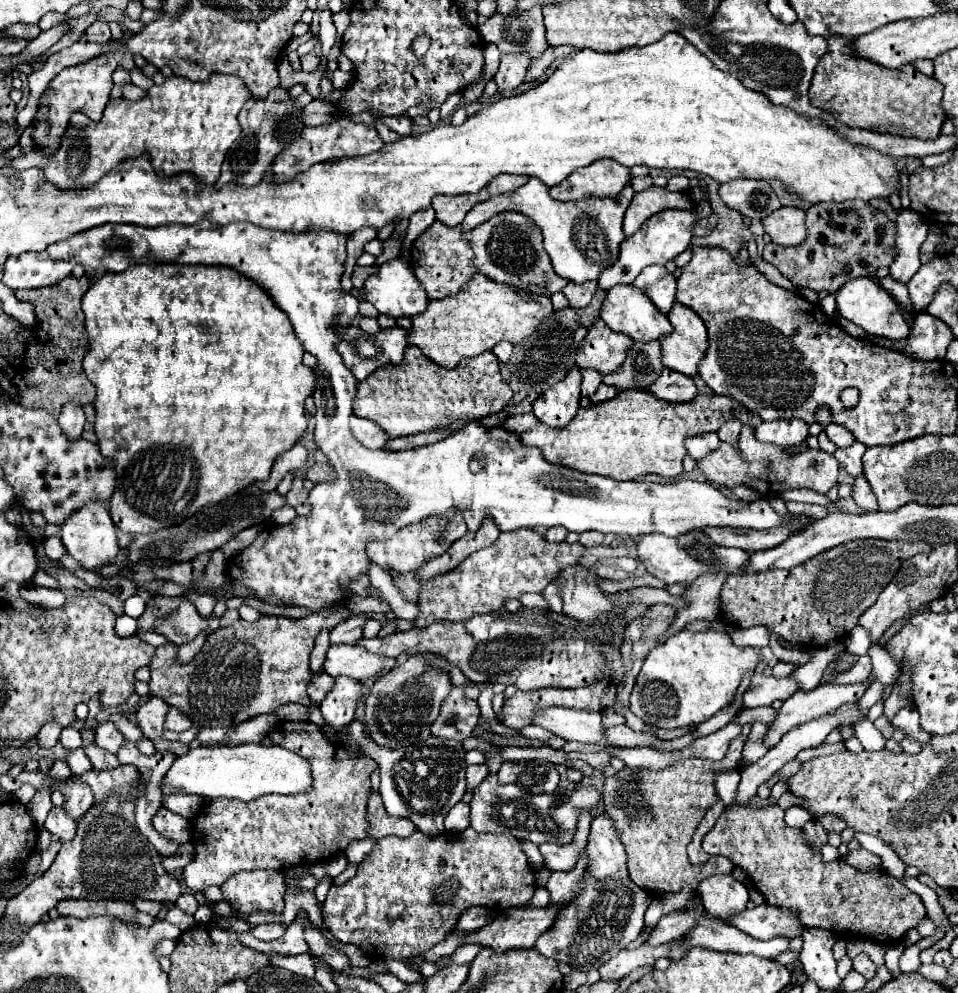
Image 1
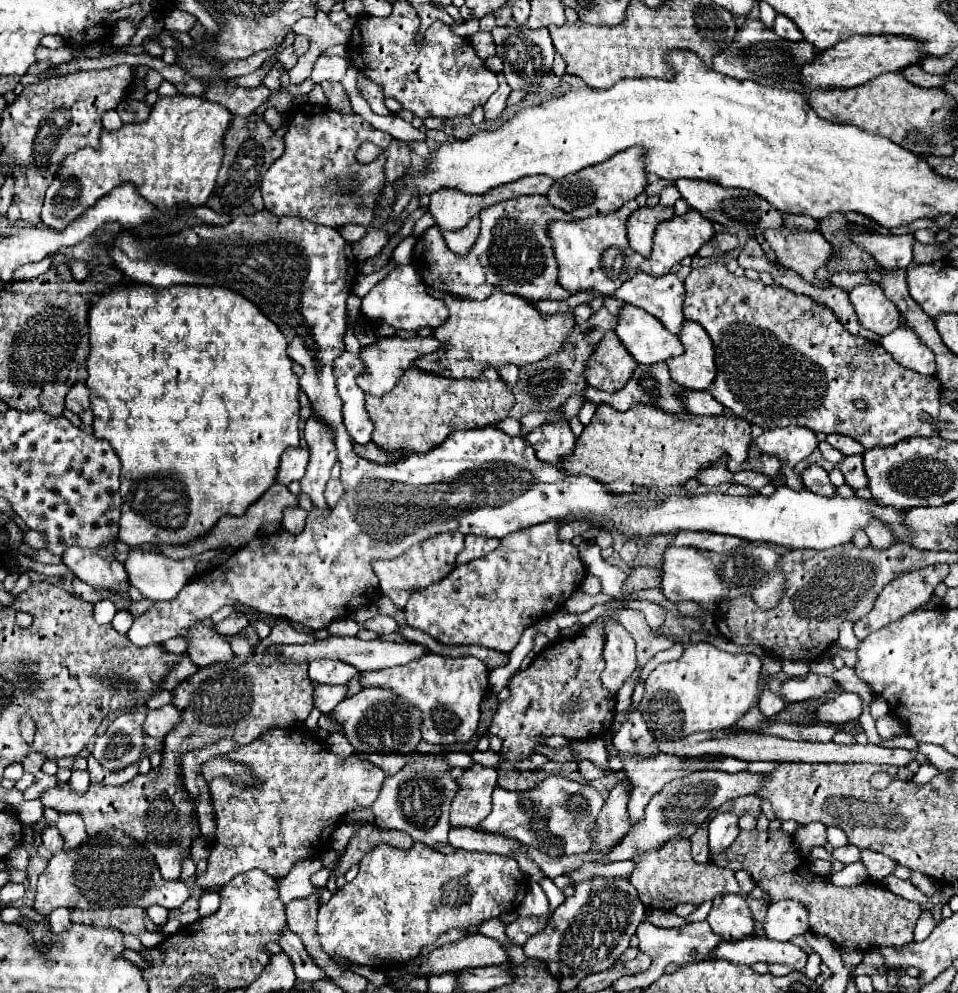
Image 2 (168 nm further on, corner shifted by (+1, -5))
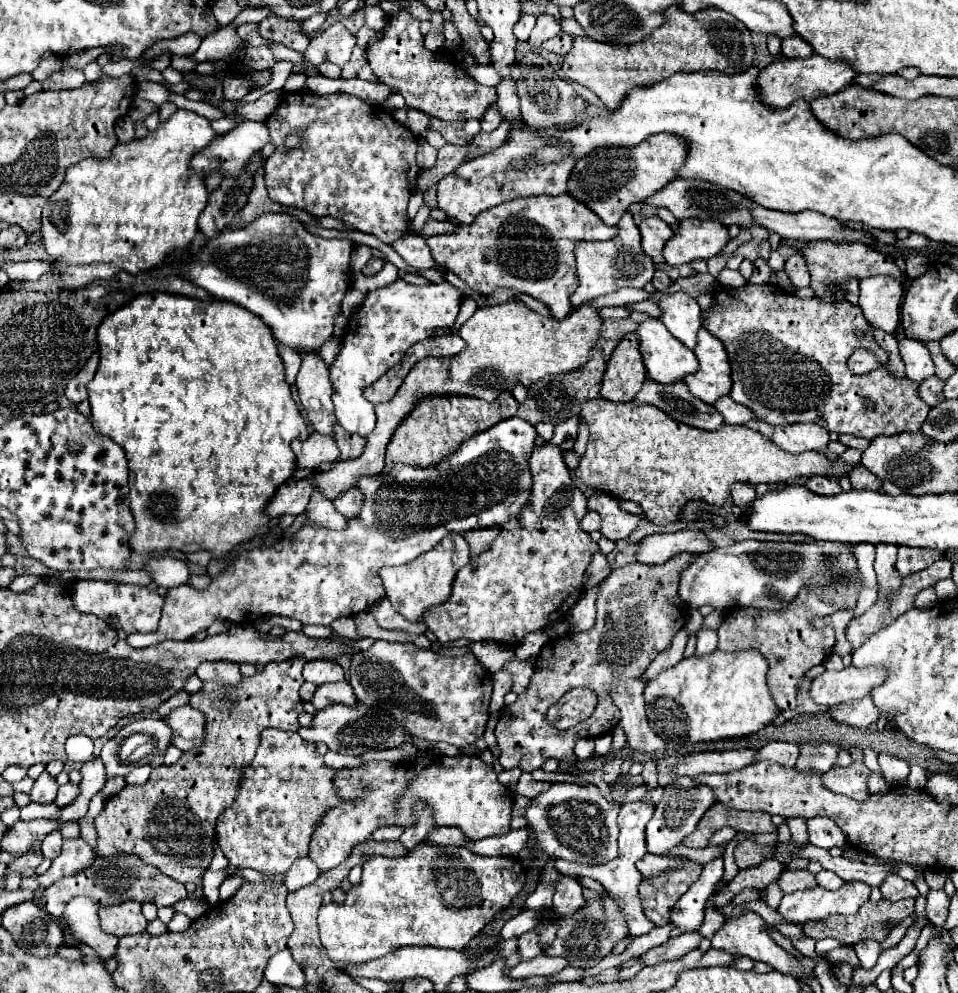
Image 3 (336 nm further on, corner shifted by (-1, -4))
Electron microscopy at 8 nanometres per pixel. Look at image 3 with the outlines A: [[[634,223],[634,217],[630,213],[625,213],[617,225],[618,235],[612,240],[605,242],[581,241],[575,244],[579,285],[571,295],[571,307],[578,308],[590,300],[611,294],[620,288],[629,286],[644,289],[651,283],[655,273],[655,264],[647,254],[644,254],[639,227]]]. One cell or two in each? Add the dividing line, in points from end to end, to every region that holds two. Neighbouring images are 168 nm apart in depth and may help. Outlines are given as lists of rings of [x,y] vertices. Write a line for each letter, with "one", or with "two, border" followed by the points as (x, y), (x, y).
A: one

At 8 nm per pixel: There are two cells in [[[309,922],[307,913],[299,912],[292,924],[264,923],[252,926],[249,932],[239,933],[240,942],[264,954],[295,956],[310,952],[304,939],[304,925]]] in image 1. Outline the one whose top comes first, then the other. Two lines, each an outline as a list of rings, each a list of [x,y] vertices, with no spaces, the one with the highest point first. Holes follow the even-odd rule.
[[[299,912],[292,924],[288,925],[284,936],[273,941],[263,941],[251,935],[250,932],[239,933],[240,942],[248,945],[255,951],[264,952],[264,954],[280,954],[281,956],[295,956],[310,952],[307,942],[304,939],[304,925],[309,922],[307,913]]]
[[[277,922],[272,924],[264,923],[252,926],[249,932],[251,935],[259,938],[259,940],[273,941],[283,937],[287,928],[287,924],[280,924]]]

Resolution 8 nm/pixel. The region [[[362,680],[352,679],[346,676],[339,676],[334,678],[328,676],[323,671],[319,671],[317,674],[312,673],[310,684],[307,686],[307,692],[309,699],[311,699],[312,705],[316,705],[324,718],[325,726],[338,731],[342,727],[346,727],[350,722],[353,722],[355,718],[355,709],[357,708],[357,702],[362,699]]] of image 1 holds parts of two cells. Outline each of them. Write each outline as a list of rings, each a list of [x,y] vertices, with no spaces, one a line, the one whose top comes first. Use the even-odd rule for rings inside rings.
[[[319,671],[317,674],[312,673],[310,684],[307,686],[307,692],[312,705],[317,706],[321,703],[332,692],[333,685],[335,685],[335,678],[333,676],[328,676],[323,671]]]
[[[346,676],[335,678],[333,690],[317,705],[325,726],[338,731],[355,718],[357,702],[362,699],[362,680]]]

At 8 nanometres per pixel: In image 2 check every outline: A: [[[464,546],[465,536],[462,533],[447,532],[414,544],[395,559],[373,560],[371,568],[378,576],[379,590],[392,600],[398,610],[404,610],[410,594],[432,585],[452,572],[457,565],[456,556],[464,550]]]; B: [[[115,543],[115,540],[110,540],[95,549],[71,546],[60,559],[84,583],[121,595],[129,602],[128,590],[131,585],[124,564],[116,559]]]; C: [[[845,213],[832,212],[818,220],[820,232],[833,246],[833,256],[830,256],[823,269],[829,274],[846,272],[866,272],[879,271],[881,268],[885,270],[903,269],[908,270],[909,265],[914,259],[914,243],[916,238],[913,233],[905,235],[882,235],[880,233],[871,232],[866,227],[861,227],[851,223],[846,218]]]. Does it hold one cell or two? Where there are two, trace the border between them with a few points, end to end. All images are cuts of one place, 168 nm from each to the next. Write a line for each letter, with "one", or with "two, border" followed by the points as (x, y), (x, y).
A: one
B: one
C: two, border (871, 233), (854, 233), (851, 238), (868, 252), (881, 267)

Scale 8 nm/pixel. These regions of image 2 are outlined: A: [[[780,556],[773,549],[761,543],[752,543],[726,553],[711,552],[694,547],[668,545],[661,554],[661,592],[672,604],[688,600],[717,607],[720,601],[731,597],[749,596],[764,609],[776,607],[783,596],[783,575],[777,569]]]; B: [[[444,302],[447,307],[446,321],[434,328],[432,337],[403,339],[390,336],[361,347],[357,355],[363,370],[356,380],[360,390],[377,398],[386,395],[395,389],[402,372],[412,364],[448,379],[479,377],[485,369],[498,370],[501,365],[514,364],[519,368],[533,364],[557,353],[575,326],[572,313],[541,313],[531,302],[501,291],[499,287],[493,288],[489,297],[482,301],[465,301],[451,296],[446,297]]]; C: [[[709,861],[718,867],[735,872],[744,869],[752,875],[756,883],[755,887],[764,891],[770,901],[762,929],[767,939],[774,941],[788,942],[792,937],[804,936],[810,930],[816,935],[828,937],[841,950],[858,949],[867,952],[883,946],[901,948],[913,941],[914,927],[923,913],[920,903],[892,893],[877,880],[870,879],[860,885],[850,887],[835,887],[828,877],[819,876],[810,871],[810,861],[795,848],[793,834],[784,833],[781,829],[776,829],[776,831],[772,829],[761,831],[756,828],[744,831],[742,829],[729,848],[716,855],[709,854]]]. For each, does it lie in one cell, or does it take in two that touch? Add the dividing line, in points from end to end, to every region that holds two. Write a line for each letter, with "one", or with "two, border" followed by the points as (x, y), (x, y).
A: one
B: two, border (432, 336), (440, 346), (425, 355), (419, 356), (413, 363)
C: two, border (770, 903), (782, 899), (799, 901), (807, 912), (809, 929)

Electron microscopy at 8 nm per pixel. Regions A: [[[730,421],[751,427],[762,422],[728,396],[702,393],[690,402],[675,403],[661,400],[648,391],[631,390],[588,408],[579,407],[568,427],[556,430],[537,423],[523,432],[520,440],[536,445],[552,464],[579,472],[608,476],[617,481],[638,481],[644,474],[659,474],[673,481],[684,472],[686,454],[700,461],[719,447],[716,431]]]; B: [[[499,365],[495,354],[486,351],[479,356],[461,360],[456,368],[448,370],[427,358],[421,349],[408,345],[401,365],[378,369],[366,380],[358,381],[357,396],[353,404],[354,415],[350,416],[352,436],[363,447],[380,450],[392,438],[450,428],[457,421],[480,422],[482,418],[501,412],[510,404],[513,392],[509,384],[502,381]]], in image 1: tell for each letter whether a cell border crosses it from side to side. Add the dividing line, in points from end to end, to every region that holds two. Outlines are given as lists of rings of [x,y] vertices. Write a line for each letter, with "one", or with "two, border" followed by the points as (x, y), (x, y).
A: two, border (715, 432), (705, 432), (689, 436), (685, 440), (688, 453)
B: two, border (354, 415), (371, 419), (390, 438)

